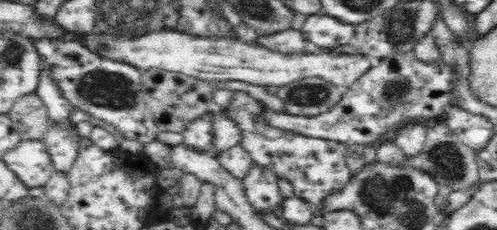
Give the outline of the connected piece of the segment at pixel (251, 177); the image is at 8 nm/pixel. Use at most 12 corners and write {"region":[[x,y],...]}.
{"region":[[256,164],[241,178],[252,210],[283,205],[277,175]]}

